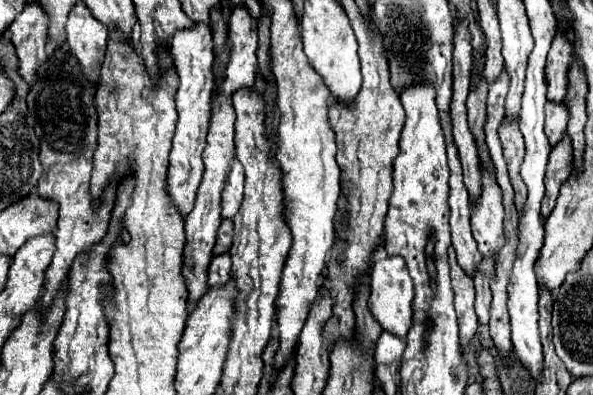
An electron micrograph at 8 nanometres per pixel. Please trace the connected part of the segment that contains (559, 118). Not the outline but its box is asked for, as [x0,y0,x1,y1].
[544,103,568,145]

